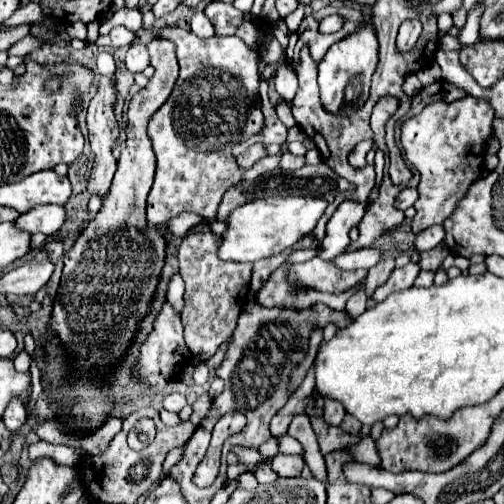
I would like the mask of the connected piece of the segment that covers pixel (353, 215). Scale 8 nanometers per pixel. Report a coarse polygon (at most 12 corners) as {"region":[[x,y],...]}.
{"region":[[344,201],[328,221],[318,257],[330,261],[350,245],[366,205]]}

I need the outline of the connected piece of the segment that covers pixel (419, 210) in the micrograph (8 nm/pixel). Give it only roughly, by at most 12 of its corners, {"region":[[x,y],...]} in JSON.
{"region":[[490,101],[430,103],[402,123],[420,171],[414,233],[482,175]]}

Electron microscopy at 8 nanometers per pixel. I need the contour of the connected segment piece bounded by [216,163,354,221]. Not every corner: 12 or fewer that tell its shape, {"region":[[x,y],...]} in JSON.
{"region":[[324,163],[270,171],[224,193],[218,217],[256,197],[324,197],[332,203],[352,183]]}

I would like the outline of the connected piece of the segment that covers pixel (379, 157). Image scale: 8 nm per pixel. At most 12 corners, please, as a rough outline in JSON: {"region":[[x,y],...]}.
{"region":[[376,149],[374,168],[376,185],[380,187],[384,174],[385,155]]}

